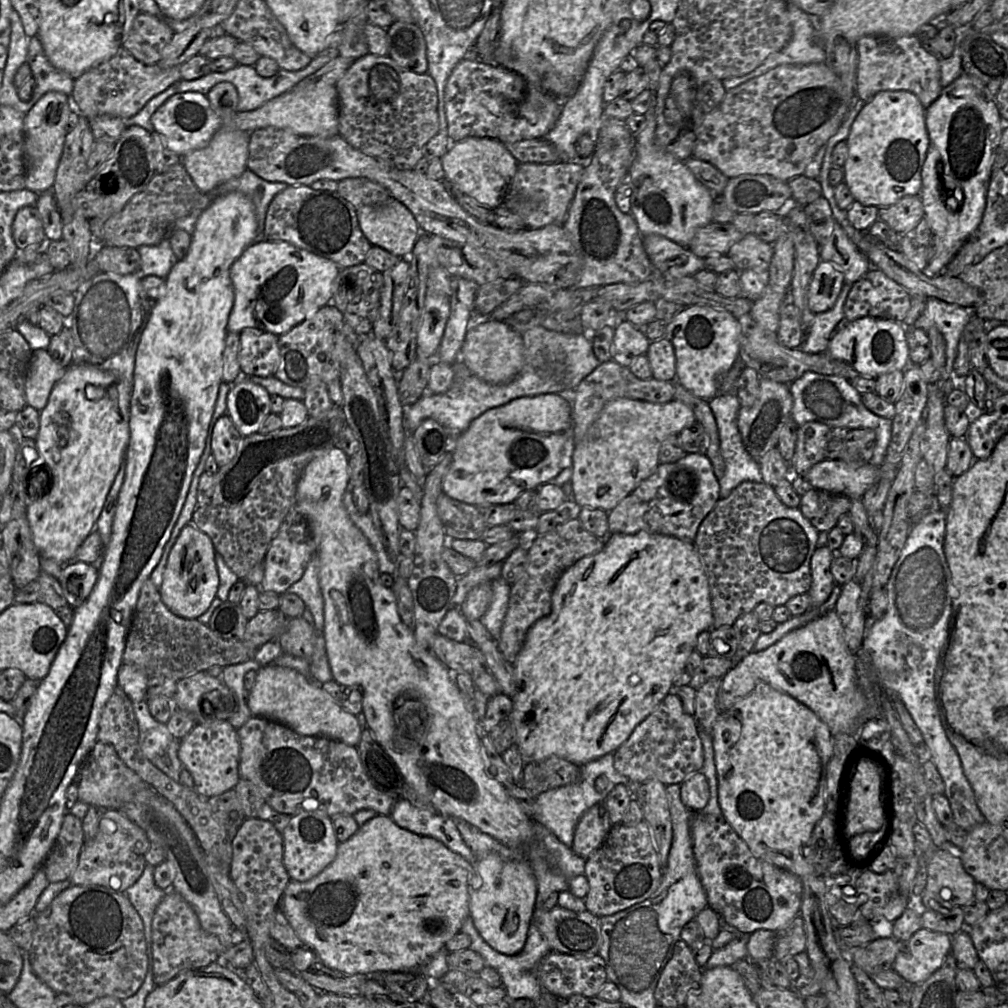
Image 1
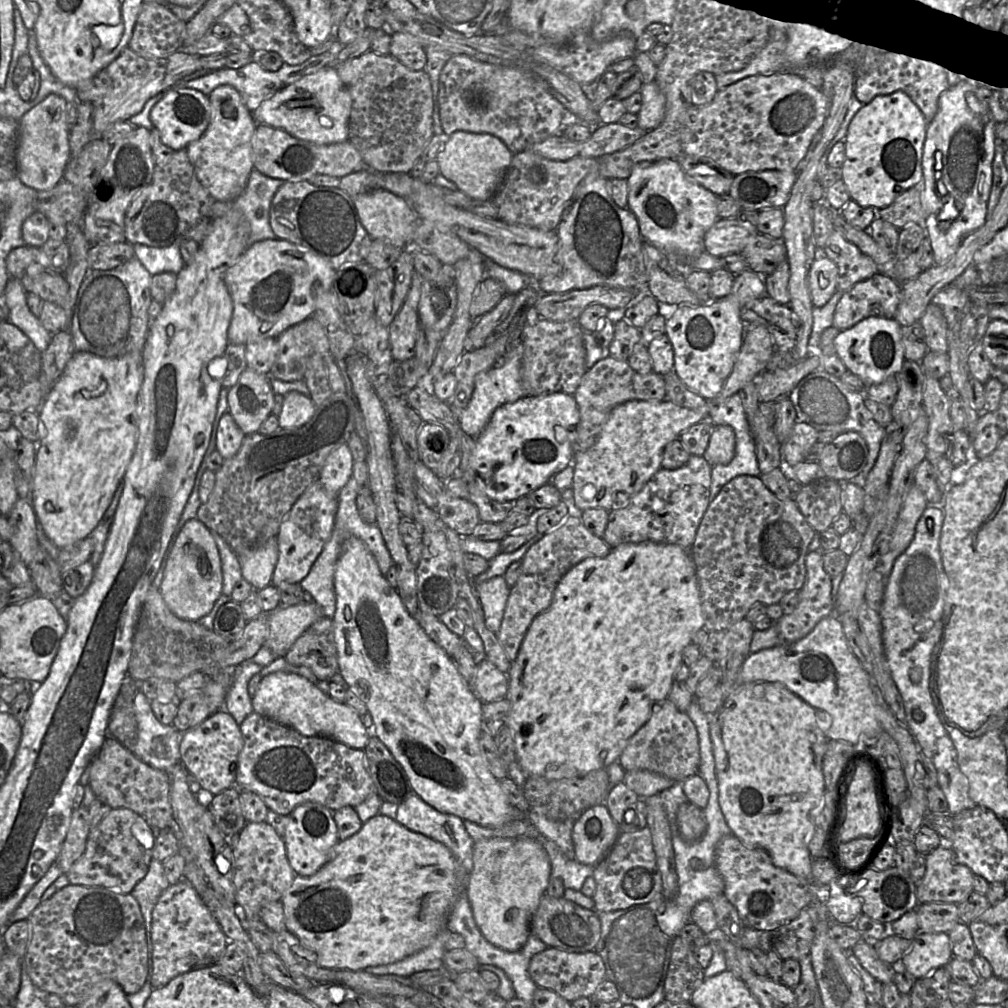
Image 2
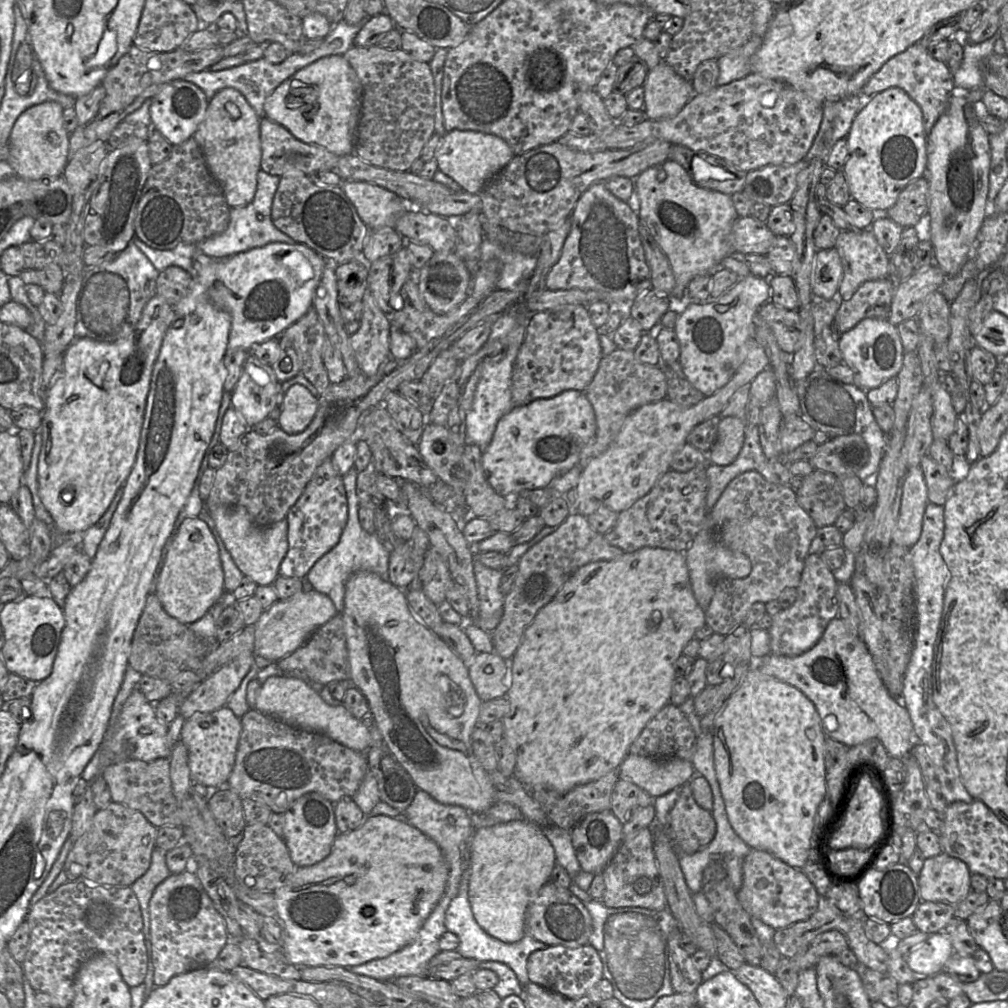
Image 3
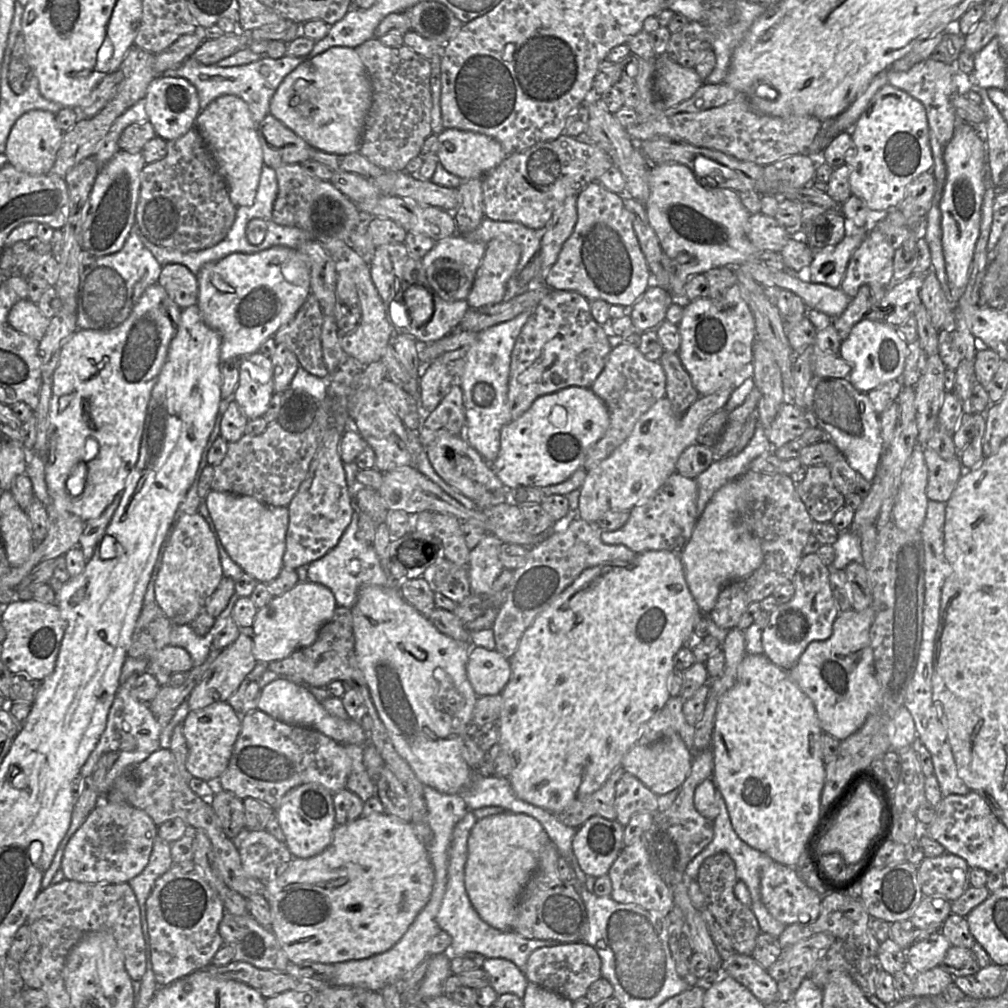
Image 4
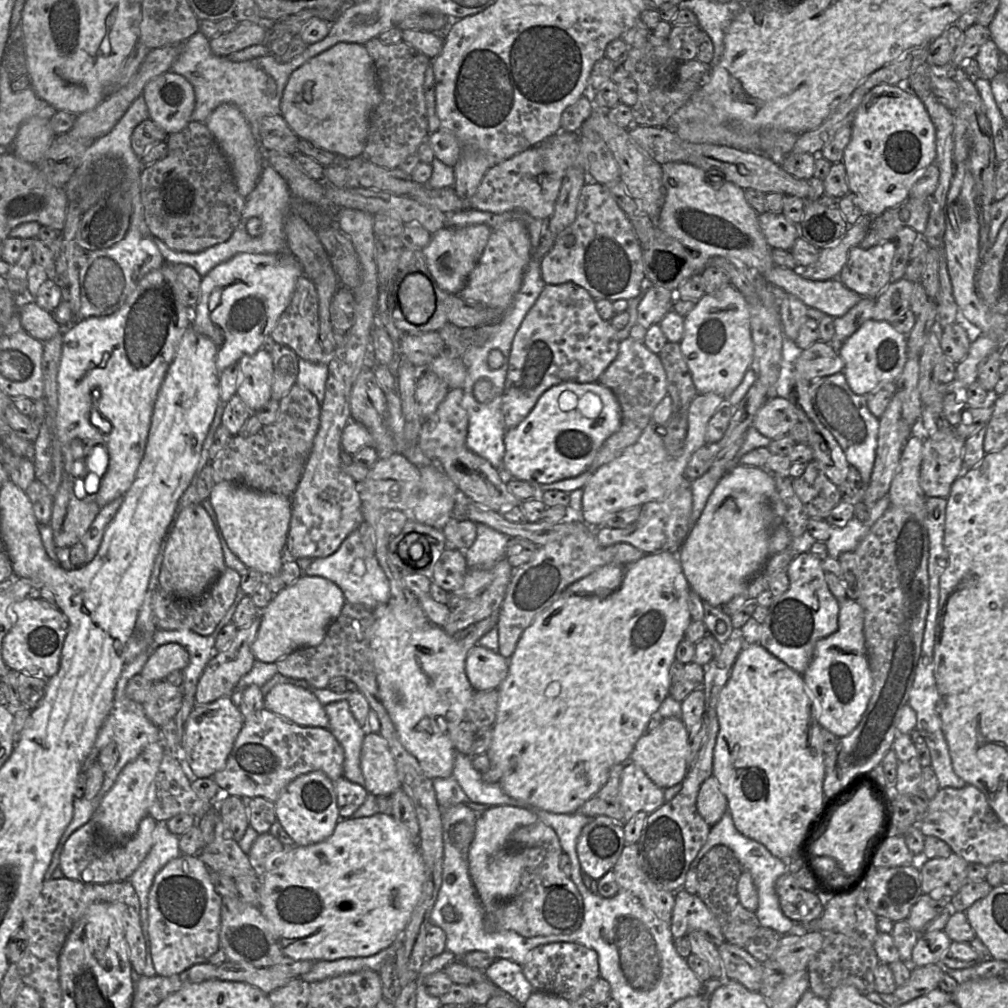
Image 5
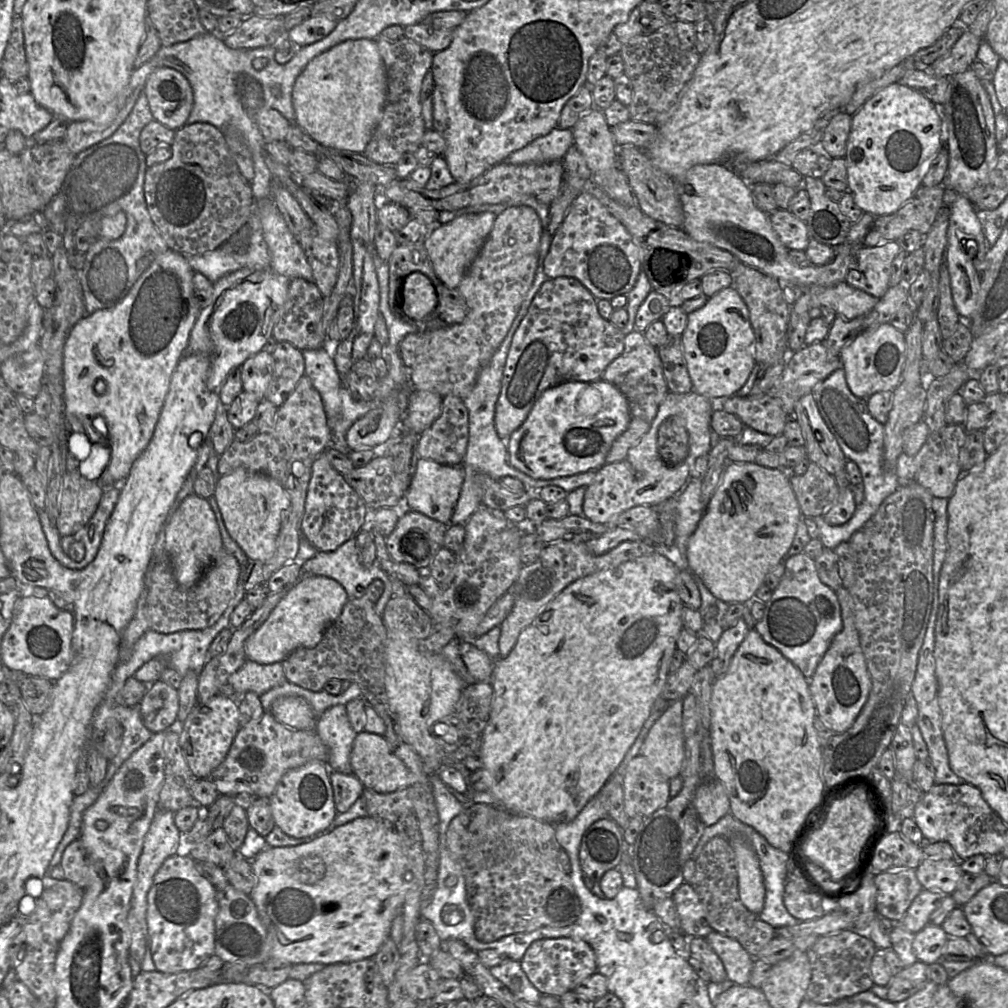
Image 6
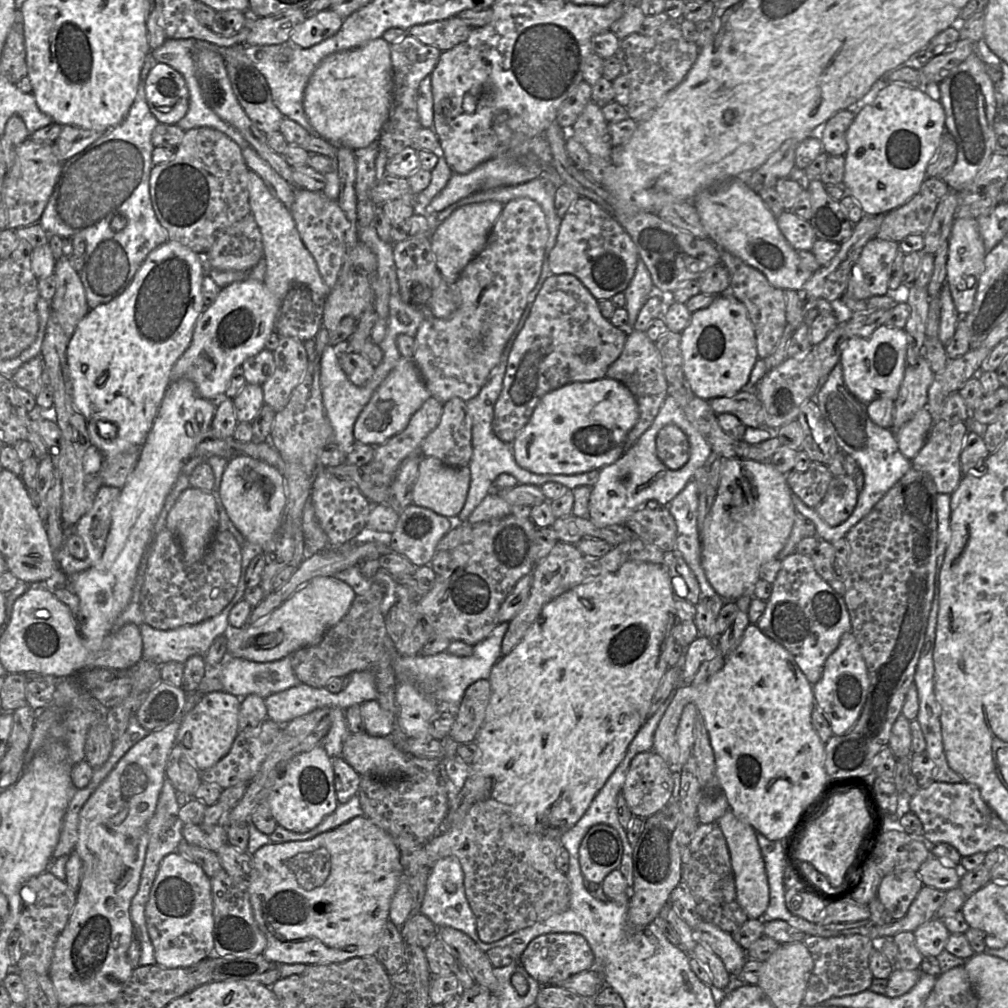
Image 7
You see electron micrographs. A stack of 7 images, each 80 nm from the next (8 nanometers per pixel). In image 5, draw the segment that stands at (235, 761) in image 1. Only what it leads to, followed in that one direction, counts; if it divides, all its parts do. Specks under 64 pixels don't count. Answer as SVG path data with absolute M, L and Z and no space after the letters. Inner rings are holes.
M229 696L220 697L204 705L195 705L188 717L184 739L181 743L181 760L190 775L193 778L212 778L216 772L223 770L243 725L244 717Z

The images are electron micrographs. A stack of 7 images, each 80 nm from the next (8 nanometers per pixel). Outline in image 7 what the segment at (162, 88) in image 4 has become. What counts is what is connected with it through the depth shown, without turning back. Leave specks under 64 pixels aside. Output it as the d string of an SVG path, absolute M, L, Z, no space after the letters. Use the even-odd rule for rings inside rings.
M155 62L144 90L149 109L159 123L176 125L186 115L189 91L184 77L171 66Z

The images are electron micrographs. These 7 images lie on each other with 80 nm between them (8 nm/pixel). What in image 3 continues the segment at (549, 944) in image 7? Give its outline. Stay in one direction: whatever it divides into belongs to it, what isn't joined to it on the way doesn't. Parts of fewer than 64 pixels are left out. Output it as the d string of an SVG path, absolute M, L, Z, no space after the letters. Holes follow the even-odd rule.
M590 944L578 948L552 945L534 951L528 957L527 972L530 982L576 1001L586 996L589 989L603 979L603 964L598 952Z

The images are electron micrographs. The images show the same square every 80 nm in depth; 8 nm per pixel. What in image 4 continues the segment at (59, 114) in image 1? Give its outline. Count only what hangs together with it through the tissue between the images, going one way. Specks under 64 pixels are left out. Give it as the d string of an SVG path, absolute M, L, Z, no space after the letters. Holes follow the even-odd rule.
M44 110L24 113L13 125L6 143L5 155L8 163L31 175L49 174L61 146L63 134L53 113Z

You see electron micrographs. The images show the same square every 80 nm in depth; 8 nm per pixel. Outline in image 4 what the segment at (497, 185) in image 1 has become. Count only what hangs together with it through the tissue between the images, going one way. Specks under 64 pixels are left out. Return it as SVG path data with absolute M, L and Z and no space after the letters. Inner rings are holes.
M448 128L437 136L438 161L448 172L461 180L483 178L507 157L497 140L478 132Z

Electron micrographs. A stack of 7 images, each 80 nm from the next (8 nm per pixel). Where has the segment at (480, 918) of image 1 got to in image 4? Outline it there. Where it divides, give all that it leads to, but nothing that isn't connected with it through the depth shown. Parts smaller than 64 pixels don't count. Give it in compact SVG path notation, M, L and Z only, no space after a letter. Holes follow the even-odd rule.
M505 811L479 819L468 839L465 888L480 918L500 931L514 930L519 898L538 867L540 853L551 842L544 828L526 814Z

